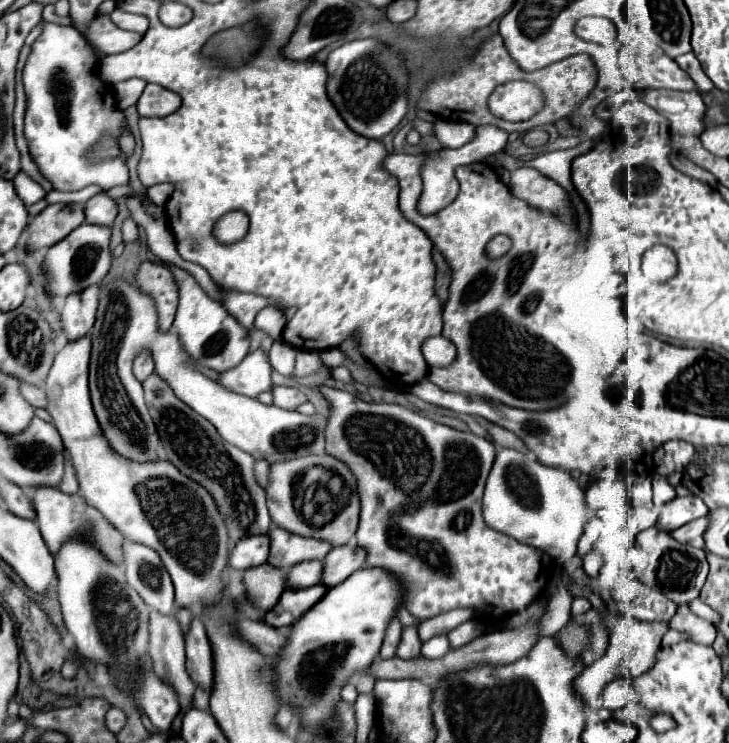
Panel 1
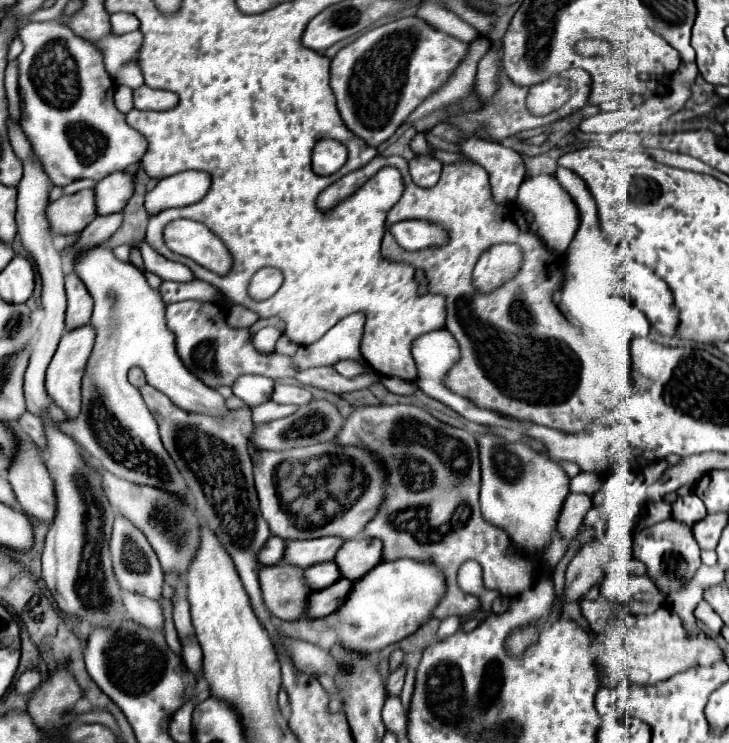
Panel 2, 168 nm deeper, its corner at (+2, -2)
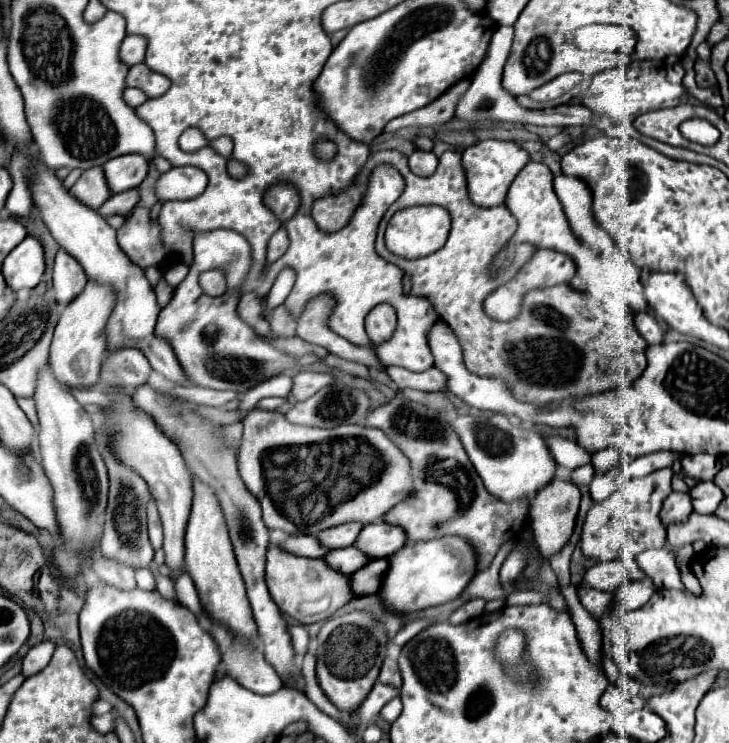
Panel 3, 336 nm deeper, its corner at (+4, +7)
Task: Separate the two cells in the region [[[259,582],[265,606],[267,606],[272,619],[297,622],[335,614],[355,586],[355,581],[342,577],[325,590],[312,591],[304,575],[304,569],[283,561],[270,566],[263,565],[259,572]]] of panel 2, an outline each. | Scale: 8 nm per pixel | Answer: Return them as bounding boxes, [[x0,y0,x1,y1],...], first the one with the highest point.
[[259,561,313,622],[307,577,355,619]]

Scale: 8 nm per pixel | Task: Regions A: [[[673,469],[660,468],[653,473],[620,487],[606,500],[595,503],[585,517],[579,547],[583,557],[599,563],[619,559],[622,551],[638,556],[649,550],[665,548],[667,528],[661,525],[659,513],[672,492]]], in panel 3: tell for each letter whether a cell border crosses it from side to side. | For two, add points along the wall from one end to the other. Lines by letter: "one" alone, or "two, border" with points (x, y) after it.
A: one

